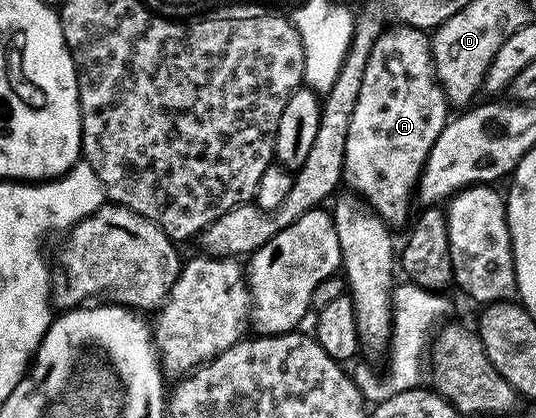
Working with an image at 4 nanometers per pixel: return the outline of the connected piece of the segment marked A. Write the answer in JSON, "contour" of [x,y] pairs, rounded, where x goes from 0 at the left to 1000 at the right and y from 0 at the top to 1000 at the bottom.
{"contour":[[[750,60],[724,65],[688,127],[685,187],[674,194],[666,261],[651,289],[657,328],[685,323],[685,421],[666,450],[668,464],[716,533],[761,531],[759,502],[789,390],[836,282],[834,227],[812,184],[799,77]]]}

